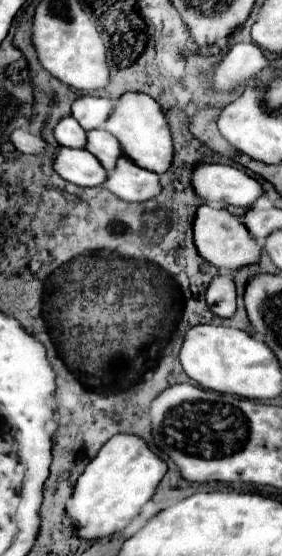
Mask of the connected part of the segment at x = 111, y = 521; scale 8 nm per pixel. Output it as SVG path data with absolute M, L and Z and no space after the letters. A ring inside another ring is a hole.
M133 434L113 436L77 478L73 494L65 504L75 536L95 540L121 532L139 514L143 504L151 500L165 472L167 464L147 448L145 440Z

